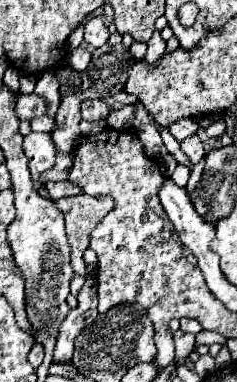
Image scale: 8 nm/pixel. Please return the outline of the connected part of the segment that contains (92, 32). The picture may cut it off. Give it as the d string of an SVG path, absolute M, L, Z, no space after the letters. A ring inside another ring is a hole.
M97 16L97 18L93 18L93 20L89 20L89 22L85 24L85 36L83 36L83 40L85 40L91 48L103 46L103 44L107 42L107 38L109 38L109 30L107 30L107 26L103 24L103 18L101 18L101 16Z

